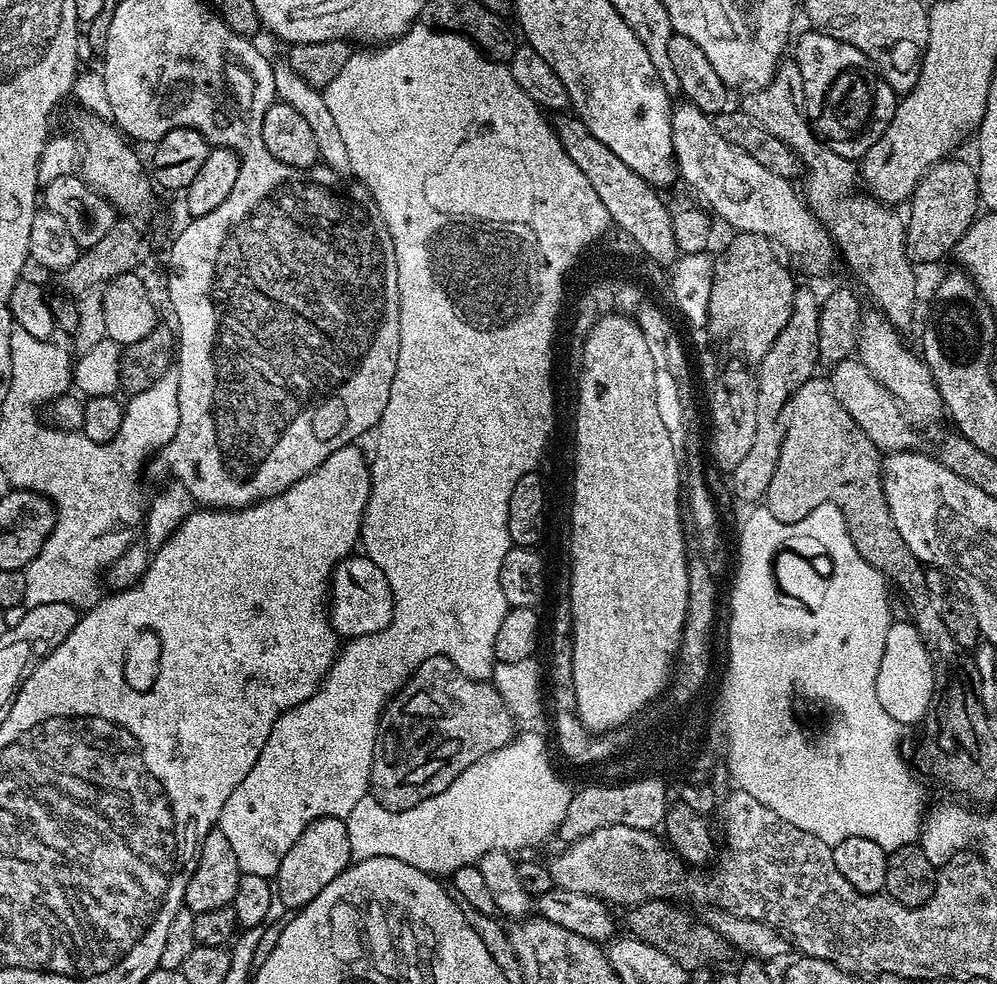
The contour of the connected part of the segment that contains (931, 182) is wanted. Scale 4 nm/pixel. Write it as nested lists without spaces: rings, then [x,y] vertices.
[[[956,158],[939,160],[912,191],[912,209],[906,212],[904,245],[906,258],[913,265],[932,264],[935,260],[942,259],[947,252],[949,255],[981,211],[976,168],[964,160],[952,159]]]

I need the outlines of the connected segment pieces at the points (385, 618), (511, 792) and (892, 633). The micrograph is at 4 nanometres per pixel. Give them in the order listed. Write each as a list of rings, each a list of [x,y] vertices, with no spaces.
[[[353,554],[339,560],[332,572],[330,603],[326,611],[332,629],[340,638],[378,634],[378,630],[386,630],[394,614],[394,598],[390,582],[386,582],[386,574],[382,574],[371,558],[363,554]]]
[[[524,732],[513,735],[512,741],[490,754],[486,754],[478,762],[474,762],[446,790],[426,797],[413,808],[404,808],[401,812],[392,812],[383,808],[376,797],[369,794],[363,796],[350,810],[346,817],[350,834],[350,850],[353,861],[385,856],[398,858],[409,863],[418,870],[429,872],[437,878],[448,878],[454,870],[467,864],[476,864],[482,854],[490,850],[519,853],[519,848],[527,844],[536,844],[548,835],[555,833],[560,823],[566,818],[567,807],[573,796],[573,789],[552,769],[548,761],[548,748],[544,740],[536,732]]]
[[[908,620],[894,623],[884,636],[882,656],[876,662],[875,696],[878,698],[880,708],[884,709],[886,714],[889,714],[899,724],[911,726],[925,714],[935,694],[935,665],[929,658],[928,648],[921,638],[920,631]]]

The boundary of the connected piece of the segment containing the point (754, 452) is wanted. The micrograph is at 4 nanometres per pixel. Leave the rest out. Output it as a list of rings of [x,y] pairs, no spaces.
[[[804,286],[797,287],[796,297],[792,303],[792,313],[786,322],[786,326],[782,326],[782,332],[778,334],[778,338],[774,338],[774,342],[770,346],[770,350],[766,350],[766,354],[755,369],[756,378],[756,421],[754,422],[754,442],[750,445],[750,454],[746,454],[746,458],[742,458],[742,462],[738,462],[738,466],[734,466],[734,470],[730,473],[732,480],[732,492],[740,500],[760,500],[763,501],[768,494],[770,486],[770,478],[774,478],[774,466],[778,466],[778,454],[782,454],[782,438],[784,437],[785,421],[782,417],[785,415],[788,407],[788,401],[798,390],[798,386],[802,386],[802,382],[813,379],[817,375],[816,363],[820,360],[820,327],[822,321],[820,319],[821,301],[816,300],[816,296],[810,289]]]

